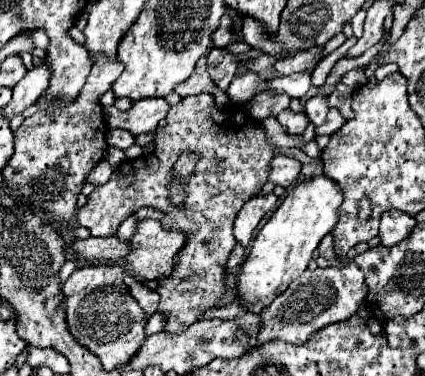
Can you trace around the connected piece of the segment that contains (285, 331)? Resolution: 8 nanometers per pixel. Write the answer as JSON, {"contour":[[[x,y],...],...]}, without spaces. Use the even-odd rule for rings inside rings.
{"contour":[[[349,262],[342,270],[340,268],[316,268],[314,272],[306,270],[302,276],[298,276],[282,294],[278,294],[266,310],[260,312],[262,316],[262,332],[256,336],[256,348],[262,346],[268,340],[280,338],[290,344],[304,344],[314,332],[320,328],[348,320],[358,306],[364,302],[368,290],[364,284],[364,274],[360,268]]]}

